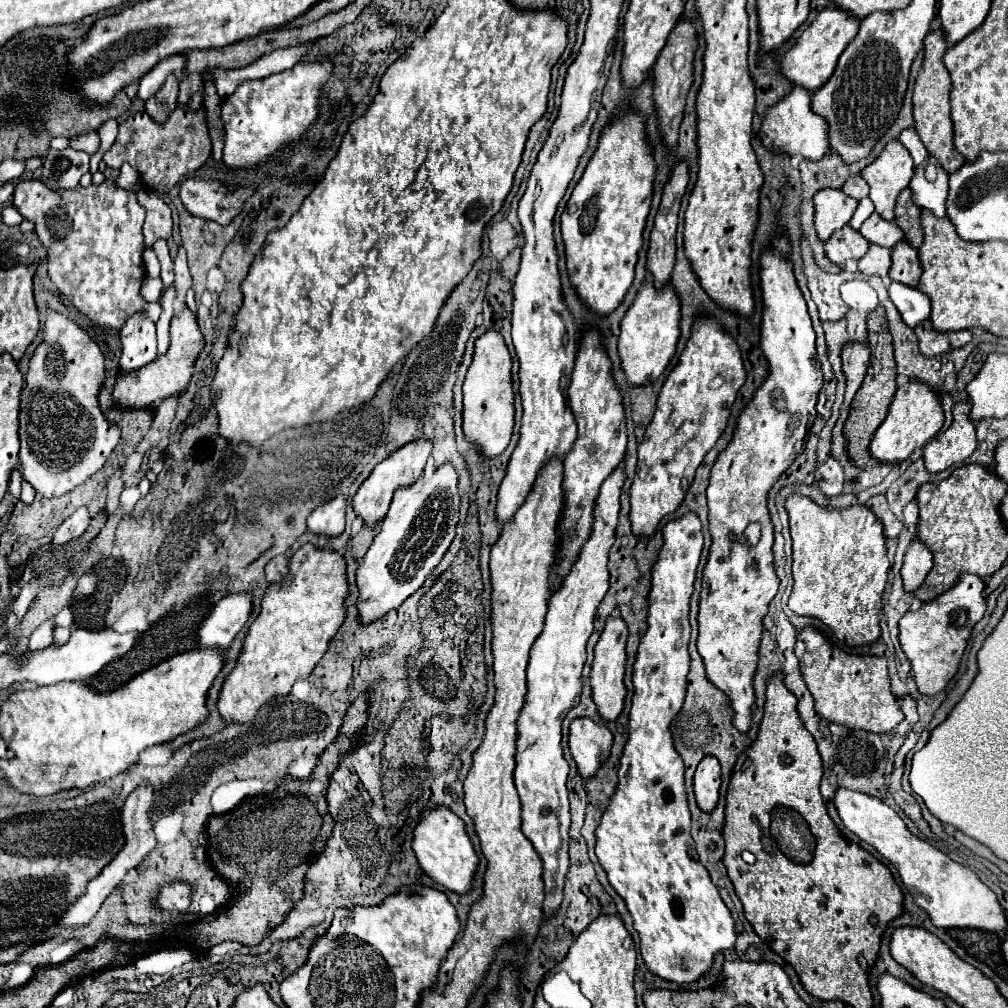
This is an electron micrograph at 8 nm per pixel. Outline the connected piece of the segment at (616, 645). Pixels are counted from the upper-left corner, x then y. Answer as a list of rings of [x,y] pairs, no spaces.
[[[609,617],[607,625],[601,633],[599,643],[595,645],[595,659],[591,665],[591,689],[593,689],[593,701],[597,705],[599,717],[603,721],[615,721],[623,707],[625,707],[625,683],[623,683],[623,675],[625,675],[625,641],[627,641],[627,625],[623,625],[621,617]]]

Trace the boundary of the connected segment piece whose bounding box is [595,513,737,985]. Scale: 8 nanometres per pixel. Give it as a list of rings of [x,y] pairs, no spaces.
[[[687,513],[681,519],[669,521],[663,527],[663,549],[659,553],[657,563],[653,565],[653,581],[651,581],[651,593],[649,593],[649,615],[647,615],[647,623],[649,629],[643,635],[641,643],[639,643],[639,653],[637,653],[637,661],[635,661],[635,671],[633,671],[633,685],[635,685],[635,695],[633,695],[633,707],[631,707],[631,715],[629,715],[629,741],[625,745],[625,751],[621,755],[621,767],[619,767],[619,785],[611,797],[611,803],[607,807],[607,811],[603,813],[601,825],[597,827],[595,835],[597,835],[597,847],[595,853],[603,865],[603,869],[607,871],[609,883],[613,885],[613,889],[625,899],[629,913],[633,915],[635,921],[635,929],[641,937],[641,955],[643,961],[647,965],[647,969],[651,973],[655,973],[657,977],[665,979],[665,981],[673,981],[673,983],[693,983],[697,979],[701,979],[705,973],[711,971],[715,955],[723,953],[727,949],[731,949],[737,941],[737,931],[735,931],[735,921],[731,917],[731,911],[727,909],[727,905],[723,903],[717,887],[713,885],[707,869],[699,863],[697,855],[695,855],[695,841],[691,839],[691,811],[689,811],[689,801],[687,801],[687,793],[685,793],[685,765],[681,755],[675,751],[673,745],[673,735],[671,735],[671,721],[673,717],[681,711],[683,707],[683,699],[685,699],[685,691],[687,691],[687,671],[689,671],[689,653],[687,653],[687,643],[689,643],[689,635],[691,635],[691,623],[689,623],[689,603],[691,603],[691,595],[695,591],[695,577],[697,577],[697,565],[699,565],[699,557],[701,557],[701,549],[703,549],[703,533],[701,533],[701,521],[695,513]]]

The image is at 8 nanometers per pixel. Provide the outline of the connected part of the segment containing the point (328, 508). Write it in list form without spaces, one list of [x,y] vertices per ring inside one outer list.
[[[343,495],[315,507],[307,517],[307,527],[319,535],[341,535],[345,529],[345,505],[347,499]]]

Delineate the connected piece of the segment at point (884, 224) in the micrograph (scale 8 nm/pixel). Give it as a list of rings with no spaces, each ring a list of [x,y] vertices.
[[[873,213],[861,227],[859,233],[873,245],[891,249],[895,243],[903,239],[903,231],[895,225],[895,221],[883,221],[877,213]]]

